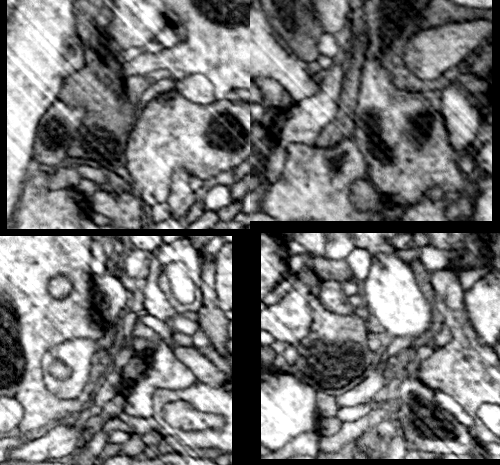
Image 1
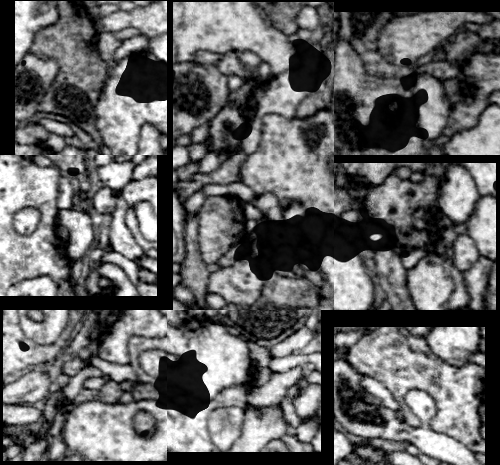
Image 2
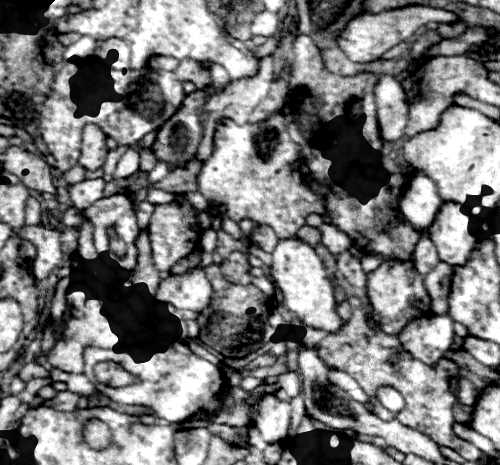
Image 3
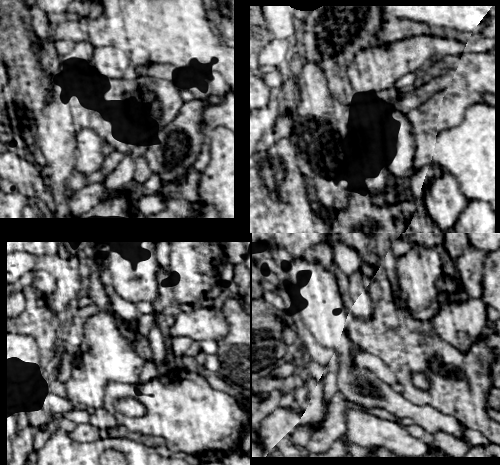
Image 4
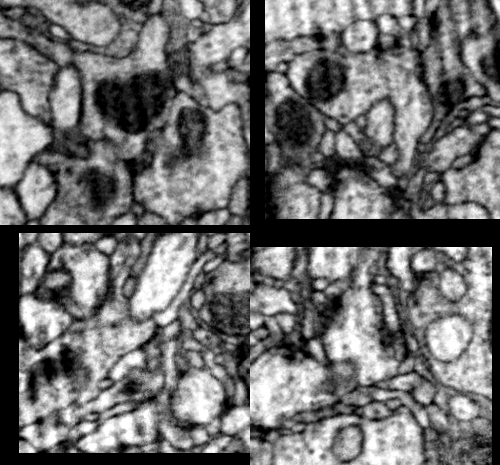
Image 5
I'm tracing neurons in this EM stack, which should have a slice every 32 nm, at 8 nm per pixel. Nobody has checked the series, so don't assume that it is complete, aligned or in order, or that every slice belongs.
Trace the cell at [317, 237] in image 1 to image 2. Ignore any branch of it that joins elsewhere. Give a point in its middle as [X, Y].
[269, 204]

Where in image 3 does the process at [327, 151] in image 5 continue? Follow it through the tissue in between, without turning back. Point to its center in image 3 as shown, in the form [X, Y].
[148, 157]

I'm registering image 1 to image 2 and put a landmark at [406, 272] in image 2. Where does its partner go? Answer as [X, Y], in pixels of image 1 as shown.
[463, 295]

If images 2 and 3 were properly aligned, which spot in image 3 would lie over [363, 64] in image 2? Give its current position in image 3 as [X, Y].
[324, 61]

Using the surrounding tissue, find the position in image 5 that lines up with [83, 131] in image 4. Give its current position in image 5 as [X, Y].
[385, 105]

